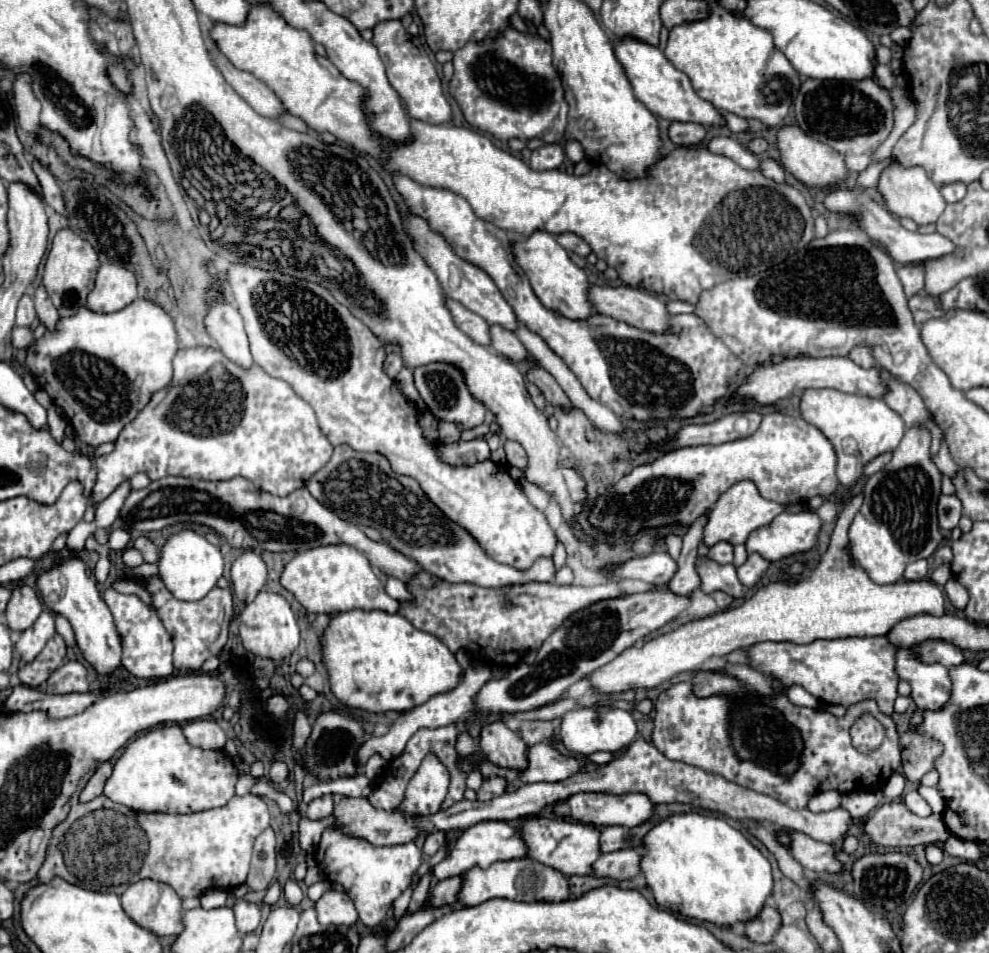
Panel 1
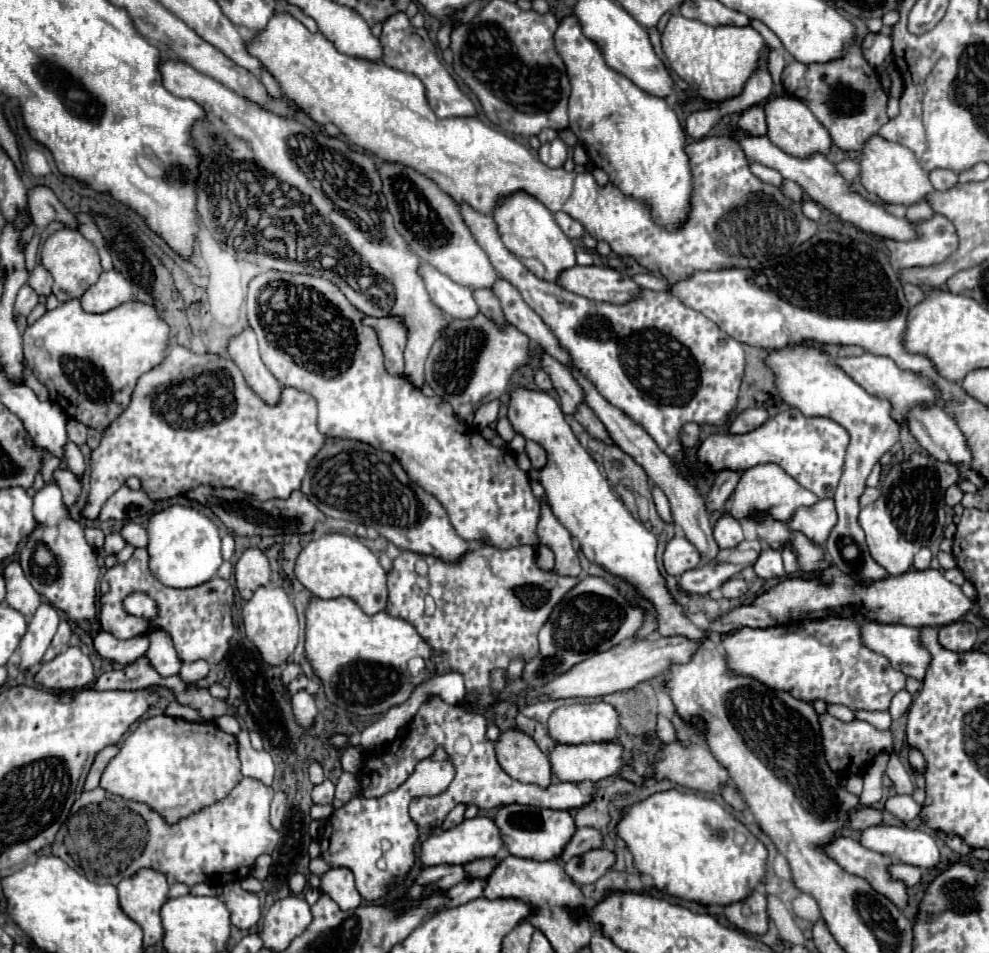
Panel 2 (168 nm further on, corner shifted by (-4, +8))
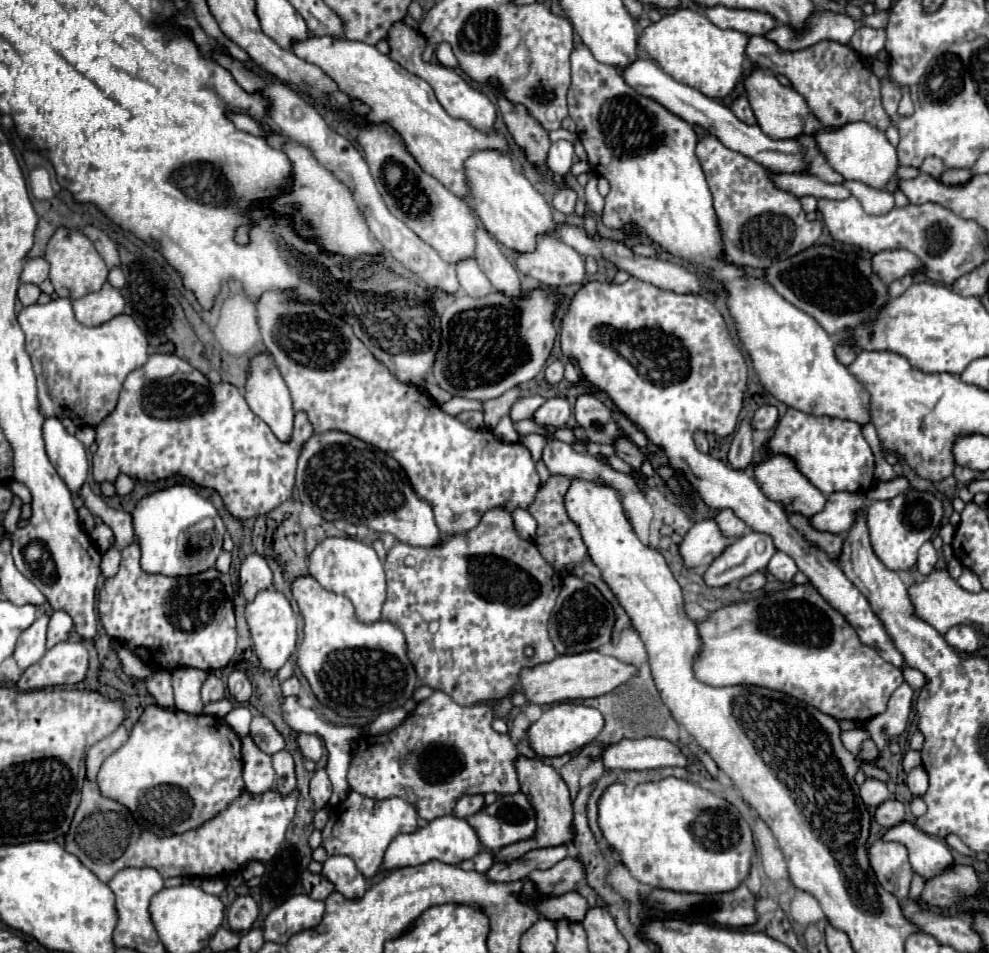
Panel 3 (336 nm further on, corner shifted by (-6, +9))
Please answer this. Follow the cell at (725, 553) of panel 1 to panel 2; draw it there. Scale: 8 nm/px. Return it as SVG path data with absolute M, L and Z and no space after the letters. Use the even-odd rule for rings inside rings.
M722 514L714 526L714 540L720 548L734 548L734 544L742 542L742 526L730 514Z

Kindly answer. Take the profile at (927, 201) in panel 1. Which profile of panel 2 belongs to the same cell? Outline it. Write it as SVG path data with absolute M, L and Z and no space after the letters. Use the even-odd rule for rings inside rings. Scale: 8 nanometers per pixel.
M878 134L866 140L866 144L862 146L854 160L860 164L860 184L866 188L866 192L878 196L886 204L910 206L914 202L922 202L926 194L934 192L928 174L914 160L914 154L908 148L890 142Z

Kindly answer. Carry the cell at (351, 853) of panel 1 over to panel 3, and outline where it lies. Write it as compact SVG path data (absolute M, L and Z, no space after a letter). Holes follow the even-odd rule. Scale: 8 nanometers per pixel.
M350 791L348 797L340 801L330 813L328 823L322 829L322 847L326 849L328 855L350 857L356 863L358 871L366 879L372 879L380 873L384 863L384 853L392 843L392 839L400 833L412 833L416 829L418 829L418 813L404 799L388 797L382 801L376 801L356 791Z

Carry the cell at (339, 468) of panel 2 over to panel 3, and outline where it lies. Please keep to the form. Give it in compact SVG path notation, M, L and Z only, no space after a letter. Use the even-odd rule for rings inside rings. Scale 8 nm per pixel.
M342 431L314 433L298 459L296 491L304 505L310 505L326 521L350 521L366 525L376 533L392 533L398 541L414 547L442 543L432 507L418 499L404 469L388 453Z

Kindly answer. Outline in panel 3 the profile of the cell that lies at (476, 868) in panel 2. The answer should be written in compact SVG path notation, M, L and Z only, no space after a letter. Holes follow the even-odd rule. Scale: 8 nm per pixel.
M524 755L516 757L516 773L518 773L518 781L520 781L520 791L528 797L528 801L534 805L536 813L538 813L538 829L536 835L530 841L520 841L508 847L502 847L496 855L496 863L504 861L510 863L514 859L520 859L524 853L532 851L532 849L540 849L540 847L550 847L550 845L562 845L568 843L574 835L570 831L572 825L572 801L570 801L570 793L566 783L562 781L562 777L558 775L558 771L544 763L542 759L528 759Z

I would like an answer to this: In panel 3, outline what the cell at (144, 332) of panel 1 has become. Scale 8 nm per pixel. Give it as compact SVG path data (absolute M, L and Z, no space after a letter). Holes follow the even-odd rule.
M54 299L46 305L30 305L18 313L18 323L26 335L26 351L34 363L38 379L38 401L44 417L70 417L78 427L96 427L106 415L110 415L118 403L120 387L128 373L140 369L148 361L148 337L138 327L134 317L116 315L108 323L98 327L86 327L76 321L70 299Z

